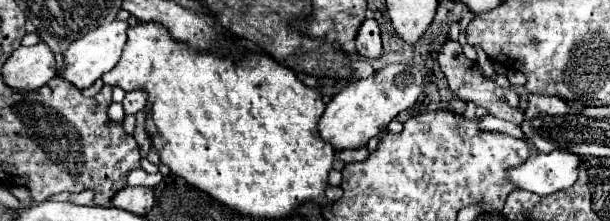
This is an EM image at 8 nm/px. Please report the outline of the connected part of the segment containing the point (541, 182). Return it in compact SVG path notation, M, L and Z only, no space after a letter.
M564 150L532 154L520 168L510 170L510 178L516 188L546 196L570 188L578 180L578 168L582 162L582 156Z

